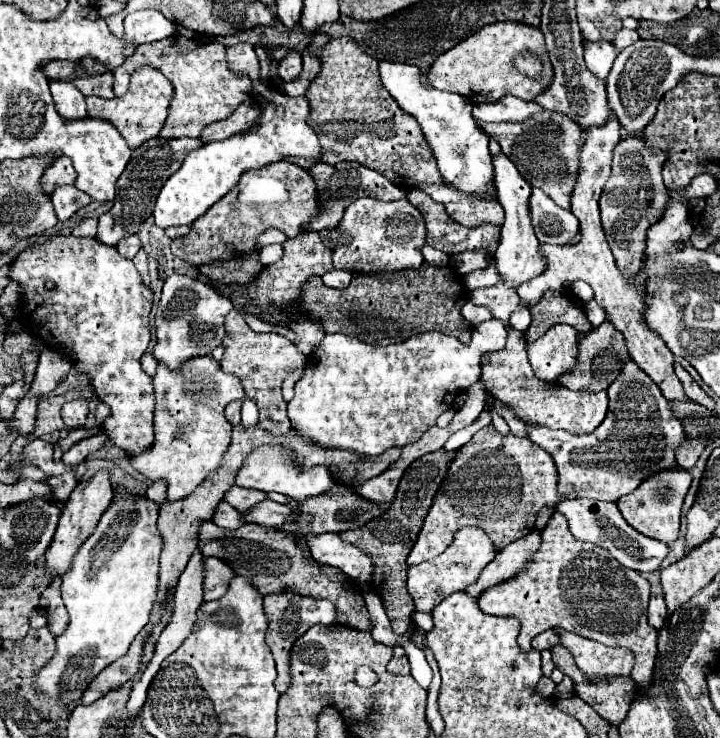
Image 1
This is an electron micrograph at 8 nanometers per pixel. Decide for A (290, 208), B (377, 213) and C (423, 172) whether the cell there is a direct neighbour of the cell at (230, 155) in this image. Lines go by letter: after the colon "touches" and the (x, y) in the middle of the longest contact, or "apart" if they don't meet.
A: touches (235, 186)
B: apart
C: touches (312, 127)

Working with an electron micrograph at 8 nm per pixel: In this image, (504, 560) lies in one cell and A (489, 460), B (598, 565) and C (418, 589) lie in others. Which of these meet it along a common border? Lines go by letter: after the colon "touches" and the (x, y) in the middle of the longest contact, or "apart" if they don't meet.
A: touches (515, 540)
B: touches (521, 570)
C: touches (479, 574)

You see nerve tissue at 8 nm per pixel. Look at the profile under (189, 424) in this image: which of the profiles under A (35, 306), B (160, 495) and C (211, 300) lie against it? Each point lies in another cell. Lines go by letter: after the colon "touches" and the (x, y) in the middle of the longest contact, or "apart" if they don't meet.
A: touches (153, 419)
B: touches (166, 487)
C: touches (183, 362)

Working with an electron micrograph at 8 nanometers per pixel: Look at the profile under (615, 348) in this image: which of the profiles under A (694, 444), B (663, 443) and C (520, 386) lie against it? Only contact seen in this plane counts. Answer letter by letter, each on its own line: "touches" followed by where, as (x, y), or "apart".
A: apart
B: touches (617, 375)
C: touches (577, 390)

